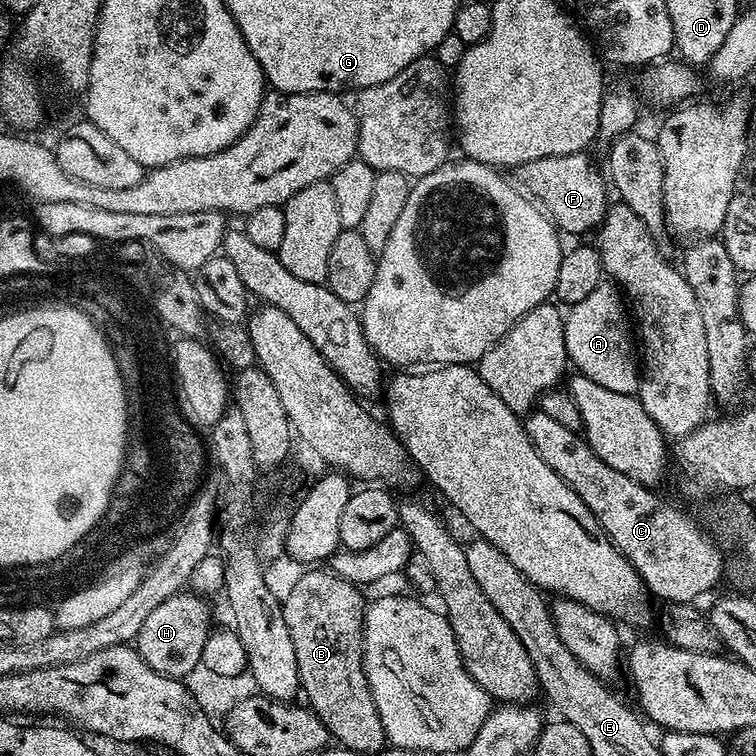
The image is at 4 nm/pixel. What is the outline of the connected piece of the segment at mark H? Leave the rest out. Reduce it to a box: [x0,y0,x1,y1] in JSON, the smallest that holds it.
[134,592,212,679]

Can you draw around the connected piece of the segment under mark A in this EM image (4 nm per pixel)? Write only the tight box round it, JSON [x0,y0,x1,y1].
[564,282,642,396]

